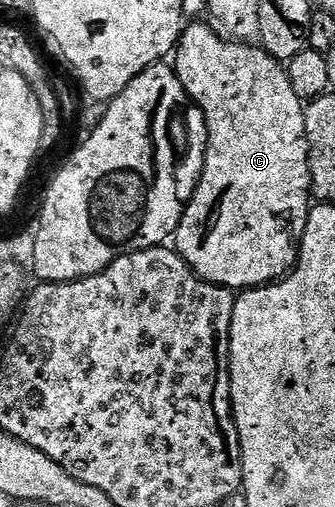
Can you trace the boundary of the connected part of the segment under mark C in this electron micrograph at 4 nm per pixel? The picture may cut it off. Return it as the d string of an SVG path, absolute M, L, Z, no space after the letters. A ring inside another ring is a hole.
M192 23L185 28L180 35L180 42L174 50L174 68L178 79L182 83L185 94L204 112L204 125L208 128L208 150L202 154L204 170L201 173L197 189L183 206L180 215L180 226L174 234L174 248L183 257L191 269L201 277L202 280L210 282L211 285L221 285L223 289L233 291L247 291L261 285L271 285L272 282L281 280L288 276L294 268L294 259L288 255L280 255L285 243L295 248L300 238L306 231L308 222L308 211L313 204L311 168L308 165L308 136L306 135L306 119L304 111L305 102L294 91L288 70L280 61L276 60L263 47L257 47L252 43L241 43L230 41L220 36L211 24Z

